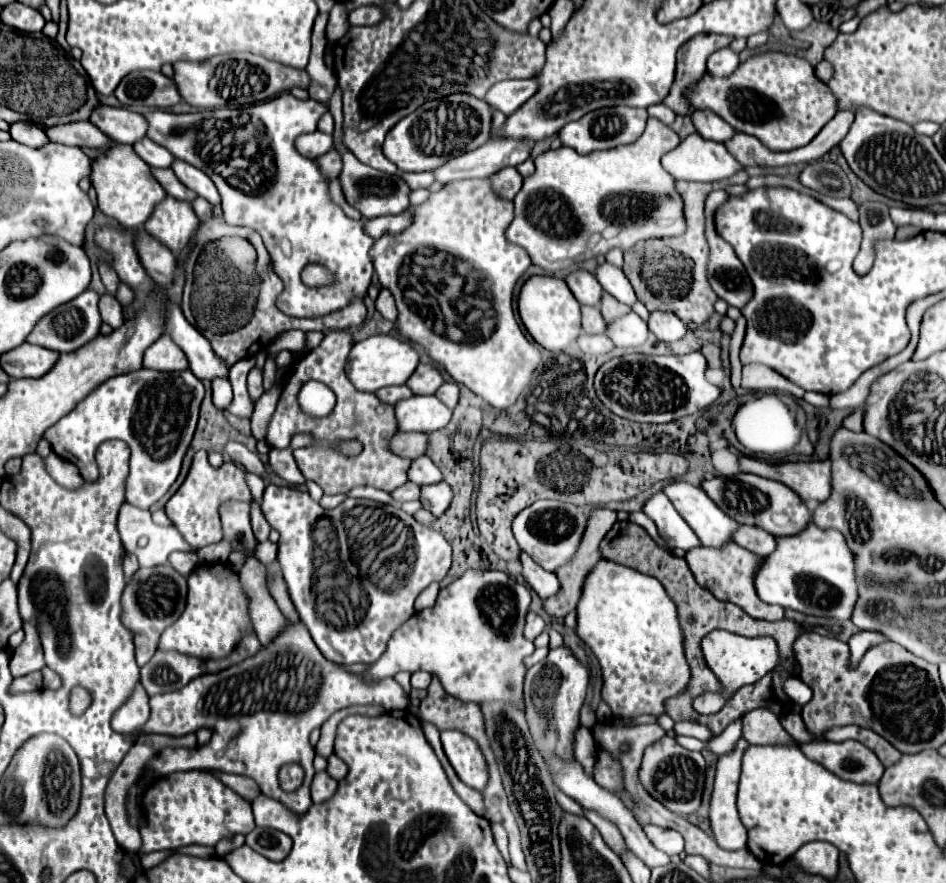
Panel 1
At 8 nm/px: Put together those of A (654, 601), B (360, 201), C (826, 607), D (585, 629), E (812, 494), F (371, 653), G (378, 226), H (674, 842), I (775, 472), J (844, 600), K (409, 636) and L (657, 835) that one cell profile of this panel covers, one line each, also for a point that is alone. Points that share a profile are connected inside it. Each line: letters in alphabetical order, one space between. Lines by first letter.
A D
B
C J
E I
F
G
H L
K

